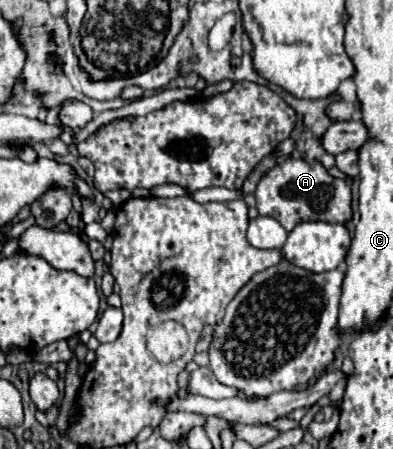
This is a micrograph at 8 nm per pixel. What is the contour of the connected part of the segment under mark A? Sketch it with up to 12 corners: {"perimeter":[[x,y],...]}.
{"perimeter":[[288,158],[254,192],[260,216],[346,224],[352,194],[312,160]]}

